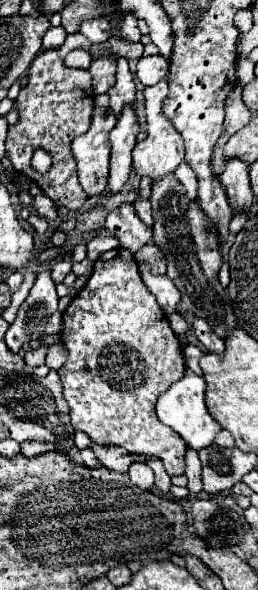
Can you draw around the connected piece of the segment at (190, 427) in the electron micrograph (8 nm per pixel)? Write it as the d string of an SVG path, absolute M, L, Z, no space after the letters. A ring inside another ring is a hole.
M188 369L186 375L178 383L174 383L166 393L162 393L158 397L158 401L156 401L156 415L158 415L158 419L164 425L172 427L186 441L186 445L190 449L194 449L194 451L200 451L200 449L208 447L214 441L214 437L220 433L220 429L222 429L212 419L212 415L208 413L208 407L204 403L206 401L204 399L204 391L206 391L204 377L200 377L200 375L196 375L194 371Z

